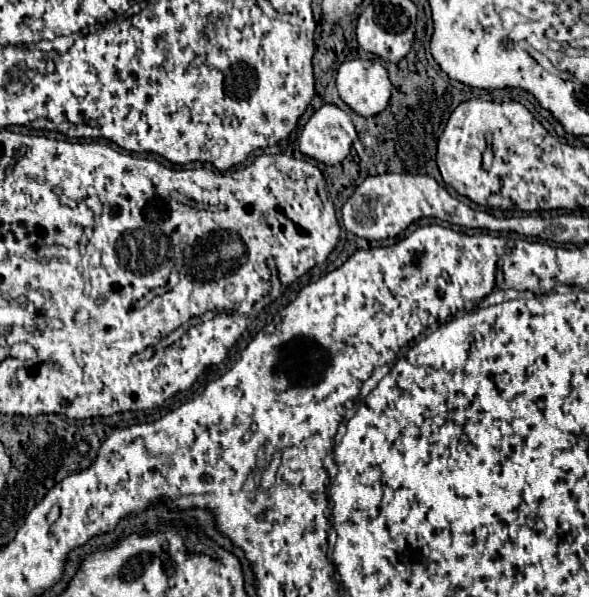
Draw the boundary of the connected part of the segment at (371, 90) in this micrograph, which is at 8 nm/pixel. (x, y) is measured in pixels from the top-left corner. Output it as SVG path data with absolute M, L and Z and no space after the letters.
M372 60L344 62L338 68L336 86L350 110L364 118L380 114L388 106L392 90L386 68Z

